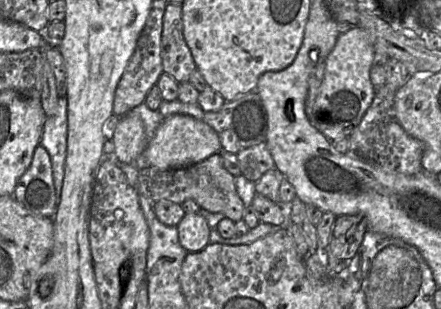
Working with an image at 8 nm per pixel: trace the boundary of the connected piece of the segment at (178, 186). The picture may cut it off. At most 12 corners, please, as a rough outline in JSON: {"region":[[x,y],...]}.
{"region":[[221,153],[181,169],[146,167],[138,193],[152,203],[194,200],[243,219]]}

